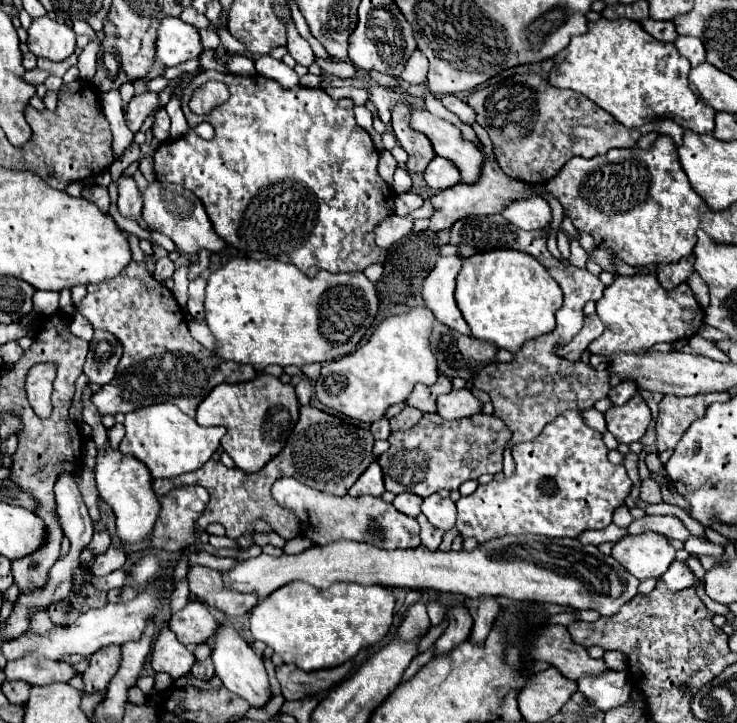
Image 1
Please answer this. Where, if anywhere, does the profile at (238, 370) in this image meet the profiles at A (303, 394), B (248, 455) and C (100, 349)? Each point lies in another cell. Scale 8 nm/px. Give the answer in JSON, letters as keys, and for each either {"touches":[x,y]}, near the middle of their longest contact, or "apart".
{"A":"apart","B":{"touches":[221,384]},"C":{"touches":[121,354]}}

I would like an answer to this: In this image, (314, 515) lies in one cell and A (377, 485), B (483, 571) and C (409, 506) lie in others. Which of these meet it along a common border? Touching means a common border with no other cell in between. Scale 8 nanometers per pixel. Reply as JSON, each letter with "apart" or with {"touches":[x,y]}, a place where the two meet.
{"A":{"touches":[364,495]},"B":{"touches":[368,543]},"C":{"touches":[401,511]}}

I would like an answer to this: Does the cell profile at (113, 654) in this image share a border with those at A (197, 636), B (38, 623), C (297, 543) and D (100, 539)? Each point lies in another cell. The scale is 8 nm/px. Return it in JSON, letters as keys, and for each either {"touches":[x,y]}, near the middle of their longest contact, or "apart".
{"A":"apart","B":"apart","C":"apart","D":"apart"}

